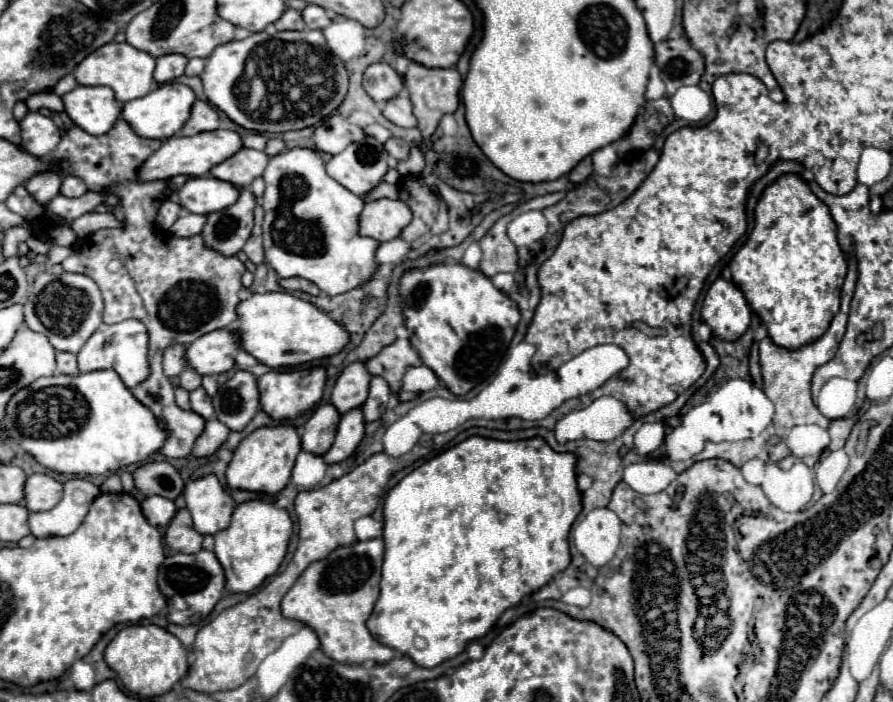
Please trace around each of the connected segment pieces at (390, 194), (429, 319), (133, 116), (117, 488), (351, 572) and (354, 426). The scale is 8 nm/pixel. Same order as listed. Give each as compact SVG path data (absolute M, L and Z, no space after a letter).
M383 181L383 183L379 183L373 191L369 191L367 195L363 195L363 201L369 203L369 201L375 201L375 199L383 199L383 197L387 197L387 199L397 199L397 197L399 197L397 187Z
M435 263L429 267L409 269L403 273L399 281L399 295L403 301L405 327L409 331L411 345L415 347L423 363L427 363L431 371L435 371L435 375L445 383L445 387L451 393L465 395L477 383L491 377L497 365L503 361L507 347L511 343L511 337L515 333L515 327L519 323L519 307L507 293L499 291L489 277L475 271L475 279L479 279L483 287L481 295L485 299L485 305L481 307L481 315L477 317L475 331L467 335L459 335L449 327L449 321L443 317L443 313L439 313L445 287L447 287L447 275L451 271L453 271L451 263Z
M165 83L159 89L151 91L149 95L141 97L141 99L133 99L123 103L121 109L121 117L131 125L131 129L139 135L139 137L147 137L147 139L167 139L171 135L175 135L183 123L189 119L189 111L191 111L191 103L195 101L195 93L181 83Z
M117 473L109 475L109 477L105 479L105 483L101 485L101 491L103 491L103 493L121 493L123 487L121 487L121 479L119 479L119 475L117 475Z
M371 539L355 543L353 547L341 547L333 551L327 559L311 563L307 571L297 579L295 587L283 597L283 615L289 619L299 619L311 625L321 641L321 649L335 661L377 661L385 663L395 657L395 651L379 643L367 629L367 619L379 599L379 581L383 567L385 543L383 539Z
M355 407L343 413L339 429L337 429L337 437L331 449L325 453L327 463L337 463L337 461L347 459L355 451L359 441L363 439L363 429L365 429L365 419L363 419L361 407Z

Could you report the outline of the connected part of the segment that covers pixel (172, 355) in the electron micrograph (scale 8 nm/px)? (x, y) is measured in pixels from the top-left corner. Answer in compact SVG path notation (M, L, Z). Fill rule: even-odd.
M175 343L163 351L163 371L167 377L175 377L185 369L183 351L185 351L185 345L181 343Z

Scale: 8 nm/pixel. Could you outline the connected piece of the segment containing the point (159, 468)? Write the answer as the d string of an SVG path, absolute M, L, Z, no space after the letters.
M153 461L133 471L135 487L143 495L163 495L175 499L183 491L183 479L179 471L167 461Z

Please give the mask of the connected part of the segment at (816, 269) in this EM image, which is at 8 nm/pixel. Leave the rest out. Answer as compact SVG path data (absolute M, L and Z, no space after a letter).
M785 173L765 187L755 207L755 227L749 239L733 255L729 265L733 281L741 287L749 307L761 317L763 325L769 331L769 337L779 347L797 349L805 343L815 341L827 331L831 319L839 311L839 297L847 273L847 261L837 243L837 225L829 213L829 207L811 193L807 181L803 181L799 175Z

